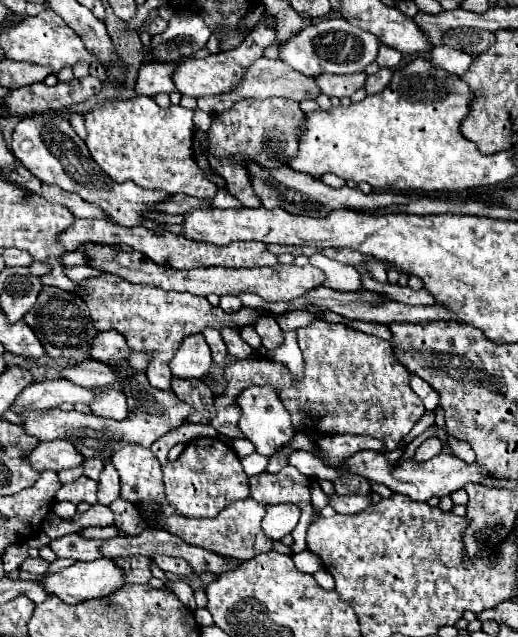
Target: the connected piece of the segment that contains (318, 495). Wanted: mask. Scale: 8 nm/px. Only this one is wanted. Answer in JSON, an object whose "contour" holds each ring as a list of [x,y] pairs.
{"contour":[[[311,481],[311,501],[316,510],[321,510],[329,502],[329,496],[326,495],[316,481]]]}

